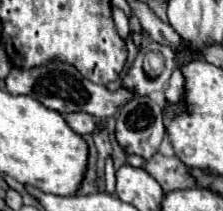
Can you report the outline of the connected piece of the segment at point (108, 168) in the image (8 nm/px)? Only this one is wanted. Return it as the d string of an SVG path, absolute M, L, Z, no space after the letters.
M109 155L105 161L105 189L115 195L115 169L113 169L113 157Z

